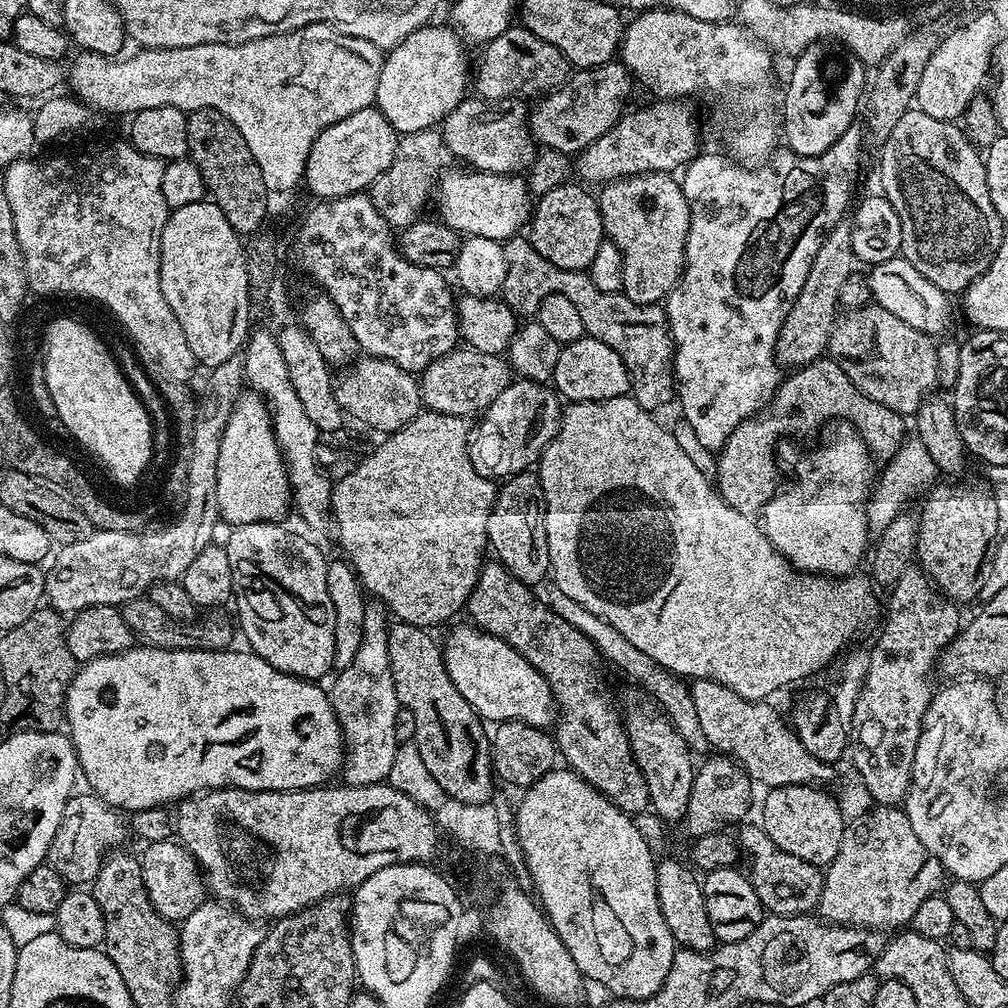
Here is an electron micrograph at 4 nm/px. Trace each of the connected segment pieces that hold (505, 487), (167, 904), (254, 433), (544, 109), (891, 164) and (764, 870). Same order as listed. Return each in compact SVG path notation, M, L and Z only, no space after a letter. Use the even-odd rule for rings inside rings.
M520 471L499 485L496 501L490 510L488 543L491 551L496 551L495 559L524 584L539 585L549 575L552 563L544 521L544 491L535 471Z
M175 839L154 841L144 849L144 856L139 857L142 866L142 880L146 882L146 894L162 914L162 918L173 922L183 922L198 910L206 900L206 881L200 871L196 859L188 853L188 849Z
M251 390L241 391L236 397L232 412L225 422L225 430L221 436L217 462L217 506L219 515L229 525L253 524L254 522L280 522L290 512L292 492L288 489L288 475L284 465L284 456L276 441L272 429L272 413L261 396Z
M611 60L600 67L581 69L567 83L547 93L537 108L528 113L528 128L533 141L544 148L556 149L569 156L578 154L615 127L623 115L634 85L634 78L625 65ZM544 100L544 101L543 101Z
M909 110L898 118L898 126L879 145L879 191L894 206L898 222L902 226L904 259L943 292L963 294L974 283L974 274L985 272L998 254L998 246L1006 235L1005 221L1000 219L994 202L990 202L990 186L986 186L986 166L983 155L968 139L963 127L951 120L930 118L919 110Z
M759 823L739 825L738 847L748 856L747 875L754 890L758 894L760 904L765 913L773 916L803 916L811 913L819 905L824 872L817 865L806 862L802 858L794 858L794 854L786 854L771 838L765 834Z

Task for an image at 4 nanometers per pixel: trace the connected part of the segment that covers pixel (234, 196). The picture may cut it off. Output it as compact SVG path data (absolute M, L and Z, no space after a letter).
M196 108L188 113L188 156L202 170L204 187L212 203L226 214L226 222L234 226L240 237L247 238L261 231L260 223L266 220L266 189L262 182L262 170L254 162L246 138L238 134L238 126L213 108Z

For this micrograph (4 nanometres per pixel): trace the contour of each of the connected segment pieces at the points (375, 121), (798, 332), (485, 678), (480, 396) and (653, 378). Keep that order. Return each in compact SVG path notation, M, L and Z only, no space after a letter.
M379 108L354 110L342 122L326 126L314 138L306 162L303 183L320 200L337 200L352 192L364 192L371 189L373 182L388 171L394 162L398 133L394 126L380 113Z
M847 219L838 221L826 234L814 262L810 262L810 274L802 282L802 290L788 311L786 322L778 334L776 363L795 370L805 364L821 359L827 353L832 327L836 324L840 295L852 276L852 267L857 267L856 251L852 245L852 225Z
M475 626L467 627L454 629L448 636L448 645L445 643L442 648L444 665L454 686L458 686L458 694L462 694L462 698L466 698L466 702L470 702L470 706L485 721L521 720L535 728L551 729L557 719L558 709L544 675L530 666L530 662L526 662L526 658L522 658L514 646L502 642L502 638L491 636L489 632Z
M457 346L453 348L450 354L438 358L431 366L419 373L418 379L420 382L420 398L427 411L472 418L475 412L475 416L485 413L491 403L498 398L498 394L502 393L502 390L506 390L510 383L510 365L504 356L482 354L467 346Z
M517 234L512 239L503 241L503 245L506 254L506 282L502 289L502 299L505 304L509 304L521 317L532 318L539 313L540 303L553 292L570 298L570 302L574 302L574 310L578 310L582 318L585 333L598 338L598 342L606 342L606 346L610 346L610 350L614 350L622 358L630 378L630 395L638 402L638 406L642 406L647 412L655 413L656 408L662 407L663 404L668 404L671 400L673 403L678 392L674 371L674 345L672 332L668 329L667 311L660 304L630 302L630 298L625 296L623 291L598 290L587 271L567 272L565 268L554 266L546 258L542 258L542 254L538 254L538 250L534 250L532 243L523 235Z

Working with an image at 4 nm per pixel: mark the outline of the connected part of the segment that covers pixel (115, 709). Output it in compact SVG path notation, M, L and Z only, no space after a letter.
M133 646L125 652L116 652L113 656L100 656L96 660L87 661L72 677L68 692L64 696L66 732L76 752L79 771L83 779L84 776L88 779L87 787L109 808L135 814L148 808L172 806L181 800L217 788L245 788L251 792L291 792L301 788L318 788L327 781L324 779L331 772L341 771L346 760L346 745L344 733L340 731L340 723L332 709L329 693L325 689L323 692L319 683L300 680L297 676L287 676L251 650L232 651L204 652L200 648Z

